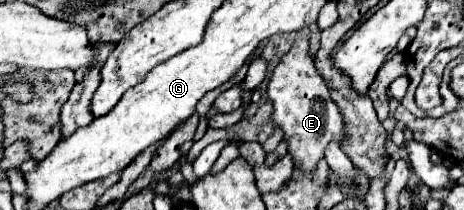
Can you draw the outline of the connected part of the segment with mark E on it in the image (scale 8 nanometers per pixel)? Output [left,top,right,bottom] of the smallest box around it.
[266,34,346,172]

